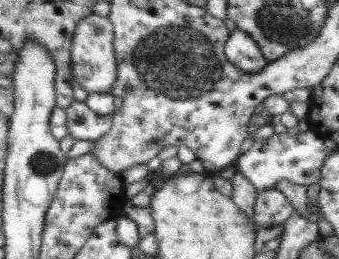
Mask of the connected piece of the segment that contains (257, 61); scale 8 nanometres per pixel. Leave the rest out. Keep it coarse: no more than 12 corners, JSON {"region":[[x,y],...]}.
{"region":[[236,28],[226,56],[247,74],[269,61],[262,47]]}

